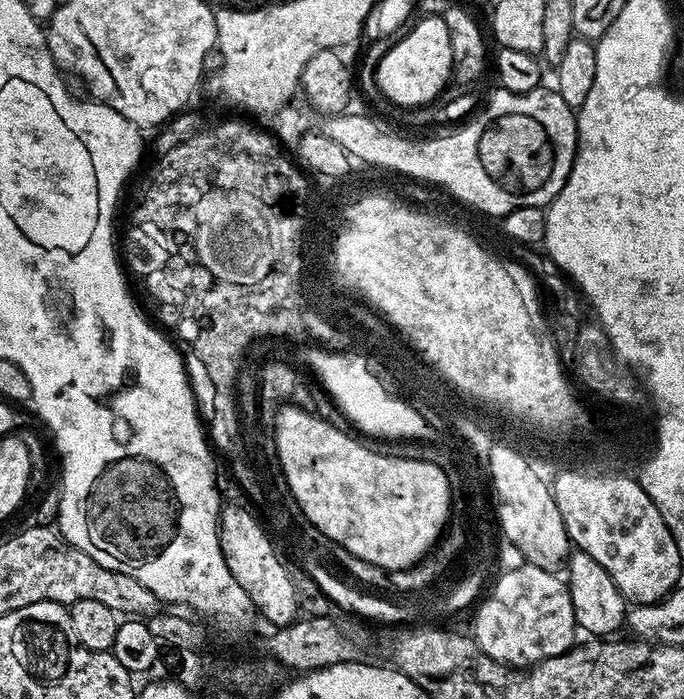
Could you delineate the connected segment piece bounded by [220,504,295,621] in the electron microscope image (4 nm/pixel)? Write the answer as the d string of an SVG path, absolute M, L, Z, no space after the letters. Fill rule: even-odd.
M232 504L220 509L220 545L222 554L226 558L226 566L238 586L242 590L247 589L252 594L251 599L256 600L254 606L259 606L272 617L272 620L285 621L292 616L295 608L292 598L292 587L288 584L287 576L283 568L276 562L272 550L268 546L268 540L264 540L263 533L260 533L261 521L255 512L247 507L239 508Z

